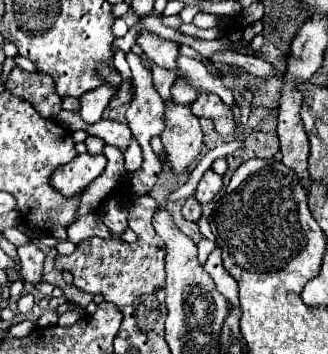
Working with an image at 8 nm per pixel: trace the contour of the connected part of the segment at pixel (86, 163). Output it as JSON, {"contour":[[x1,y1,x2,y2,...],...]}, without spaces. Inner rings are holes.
{"contour":[[82,153,68,165,62,165,54,171,52,175,52,185,62,191,62,195,78,195,78,191,86,189,106,167,106,157,104,153,90,155]]}

